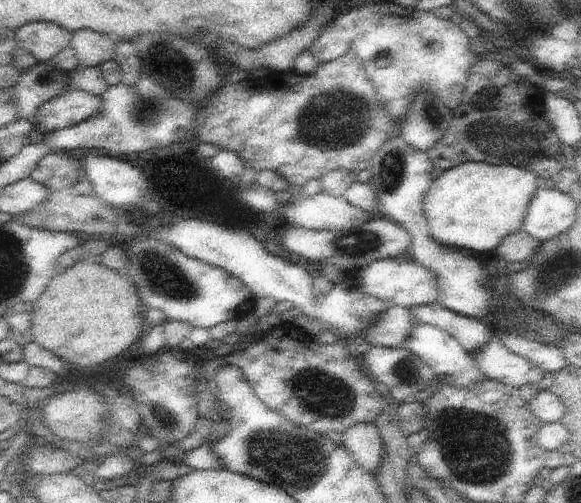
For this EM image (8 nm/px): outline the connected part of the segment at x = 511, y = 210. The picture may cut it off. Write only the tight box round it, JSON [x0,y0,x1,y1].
[423,161,540,256]

